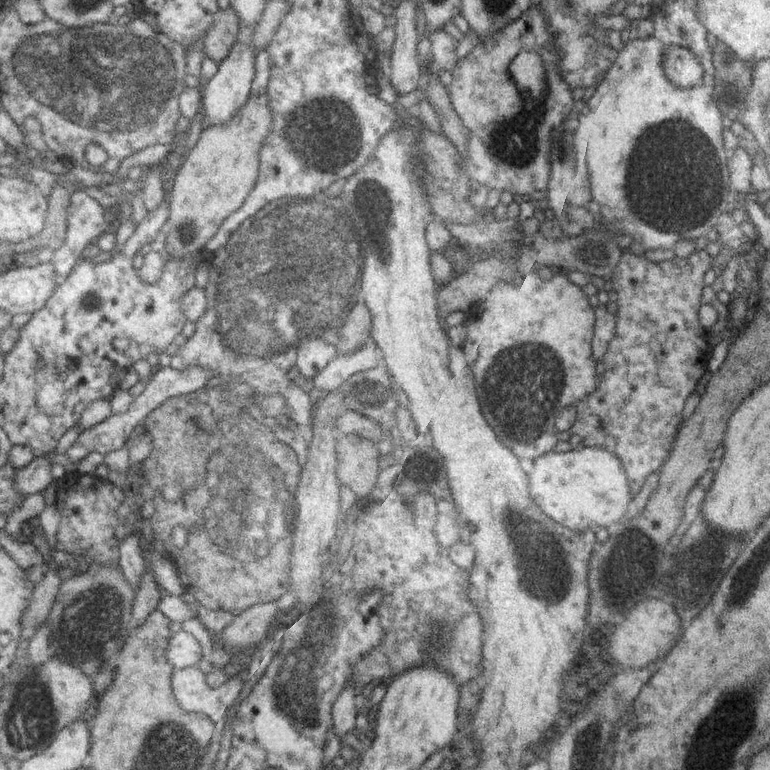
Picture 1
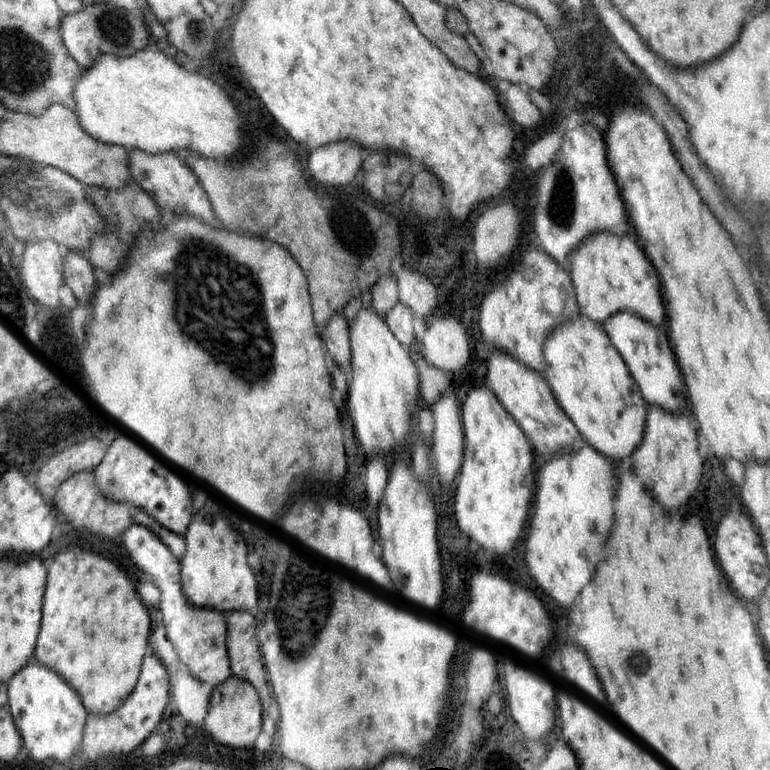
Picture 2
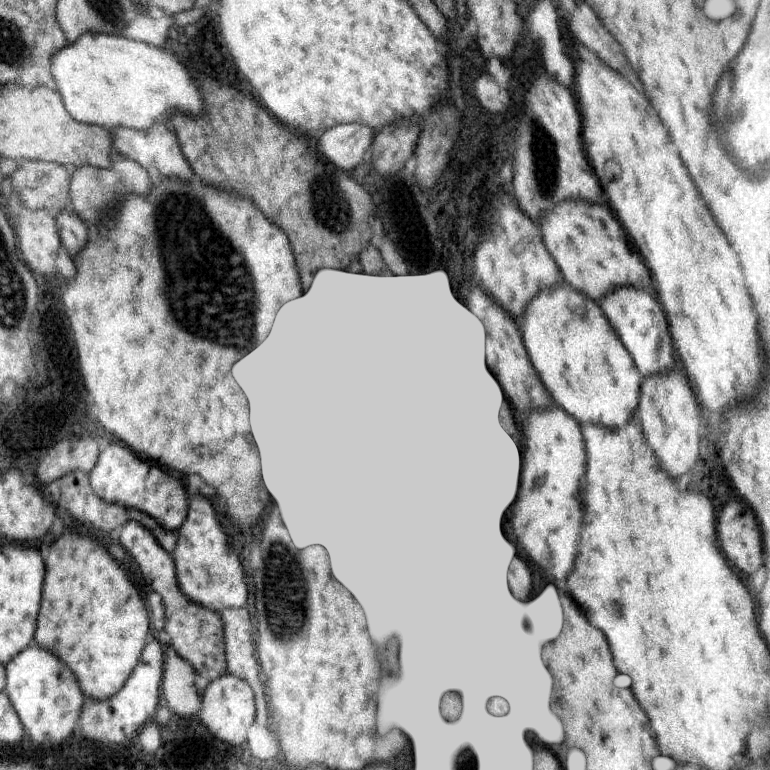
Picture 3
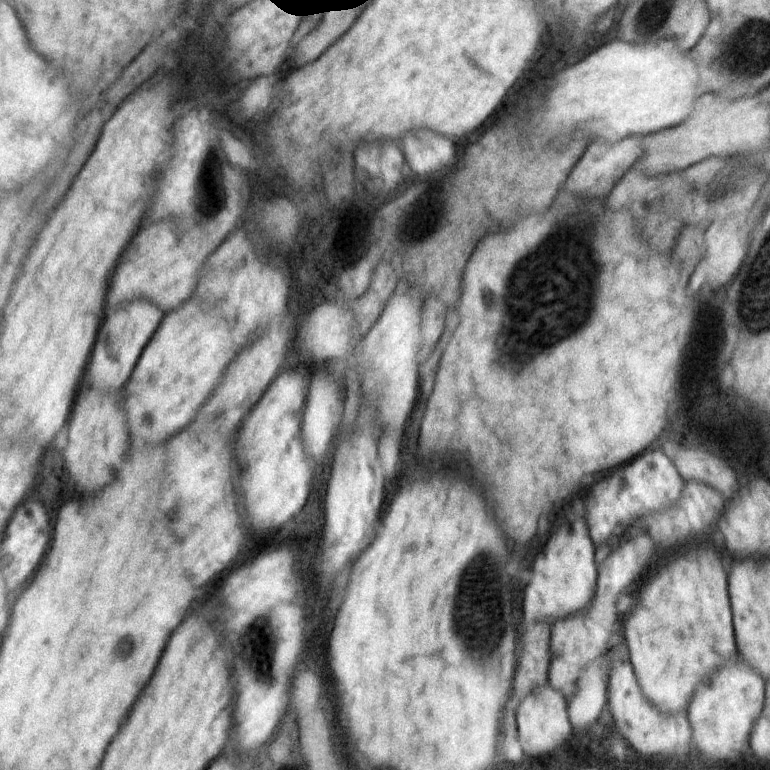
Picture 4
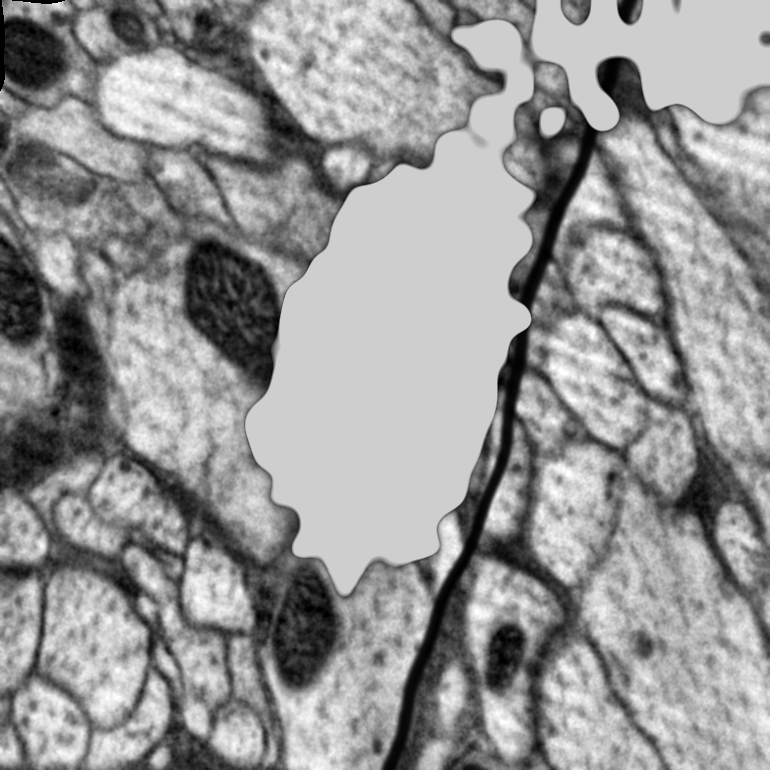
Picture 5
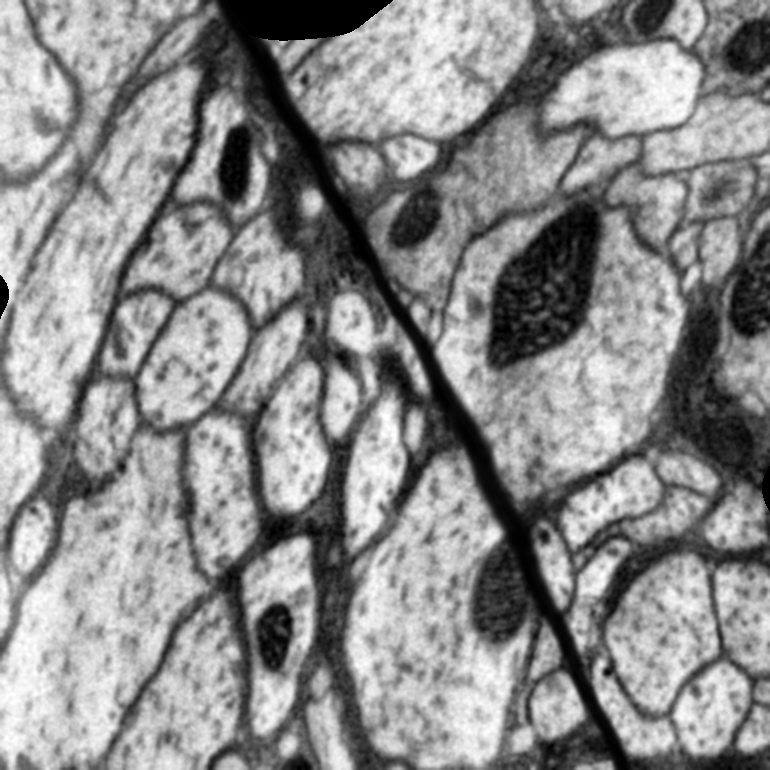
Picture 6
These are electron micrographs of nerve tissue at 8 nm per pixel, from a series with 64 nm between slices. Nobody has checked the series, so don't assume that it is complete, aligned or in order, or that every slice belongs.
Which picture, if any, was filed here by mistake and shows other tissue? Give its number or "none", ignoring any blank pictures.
1

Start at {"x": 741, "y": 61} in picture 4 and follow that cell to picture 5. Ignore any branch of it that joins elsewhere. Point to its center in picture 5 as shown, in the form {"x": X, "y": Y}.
{"x": 26, "y": 34}

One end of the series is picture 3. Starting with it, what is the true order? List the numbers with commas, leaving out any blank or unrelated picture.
3, 6, 4, 2, 5

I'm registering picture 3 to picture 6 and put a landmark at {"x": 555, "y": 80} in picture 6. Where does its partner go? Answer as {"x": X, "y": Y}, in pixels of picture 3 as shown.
{"x": 206, "y": 76}

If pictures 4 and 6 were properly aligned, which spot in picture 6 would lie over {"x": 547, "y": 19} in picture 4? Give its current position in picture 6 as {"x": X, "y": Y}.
{"x": 539, "y": 23}

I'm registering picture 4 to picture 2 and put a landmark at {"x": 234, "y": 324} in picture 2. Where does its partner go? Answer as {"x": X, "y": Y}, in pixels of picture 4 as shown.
{"x": 531, "y": 317}

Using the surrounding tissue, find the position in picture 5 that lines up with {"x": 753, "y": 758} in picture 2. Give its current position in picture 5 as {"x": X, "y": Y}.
{"x": 756, "y": 744}

